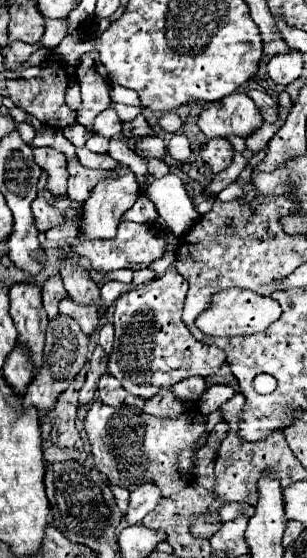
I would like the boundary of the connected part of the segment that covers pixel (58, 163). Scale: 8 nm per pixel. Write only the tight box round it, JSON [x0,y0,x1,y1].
[33,148,67,196]

